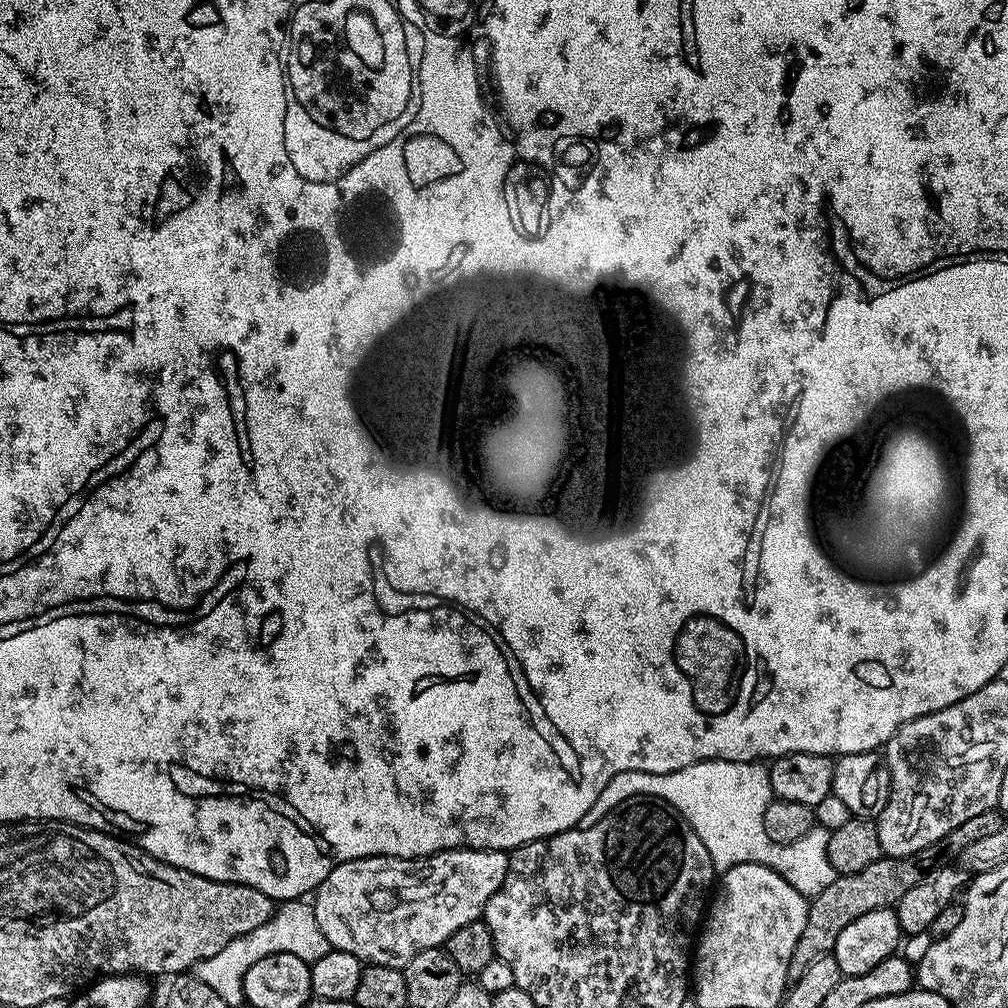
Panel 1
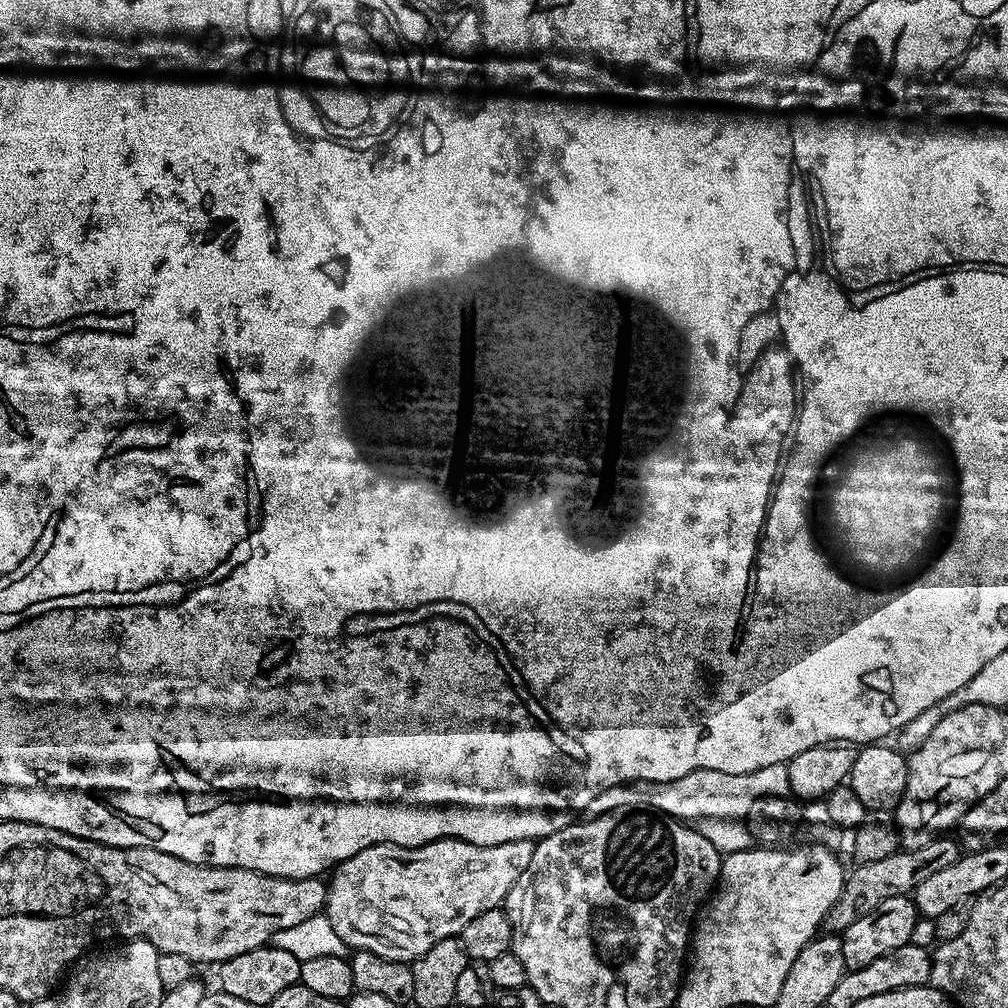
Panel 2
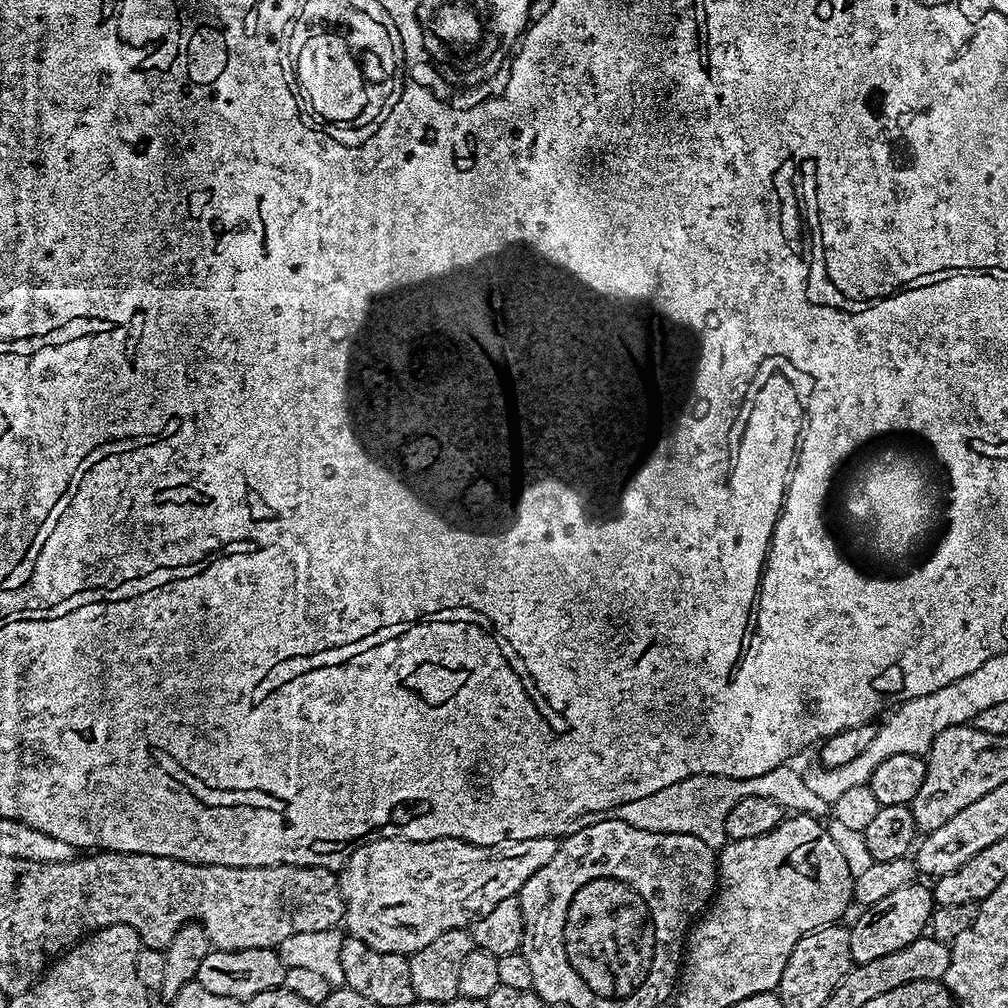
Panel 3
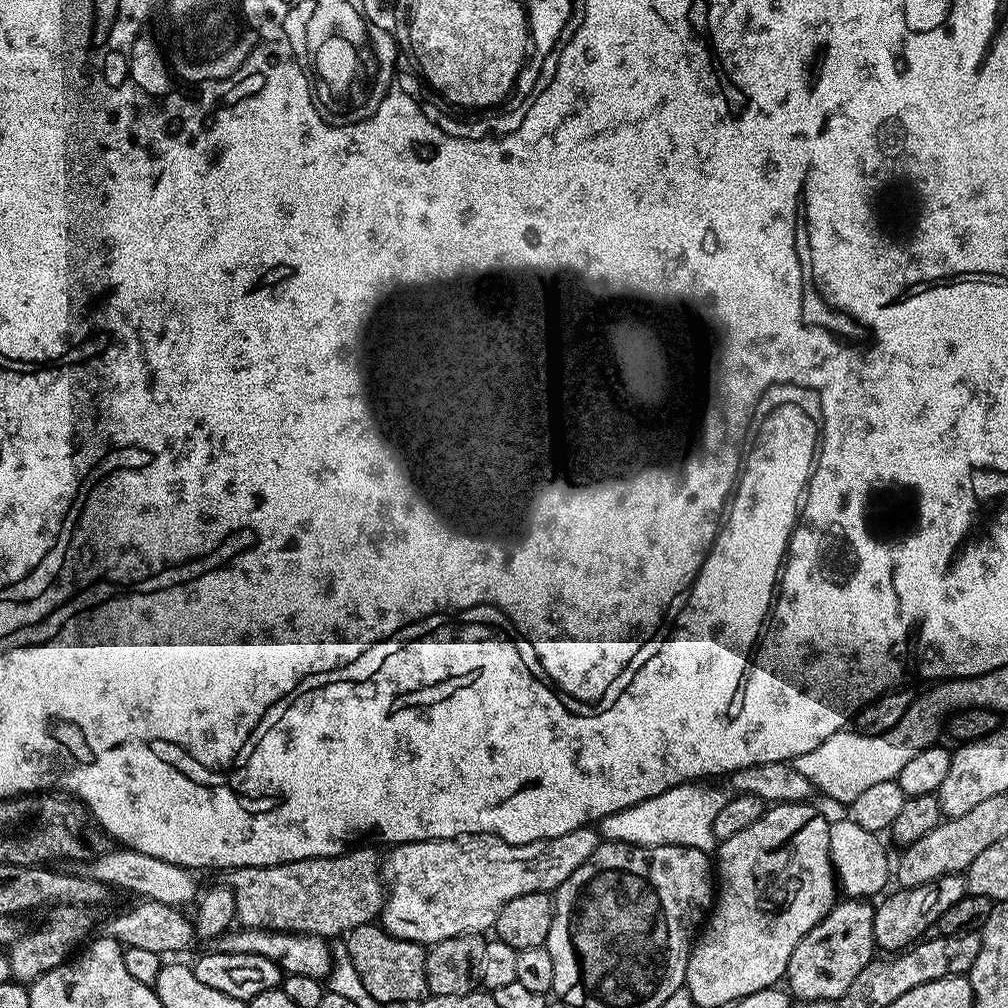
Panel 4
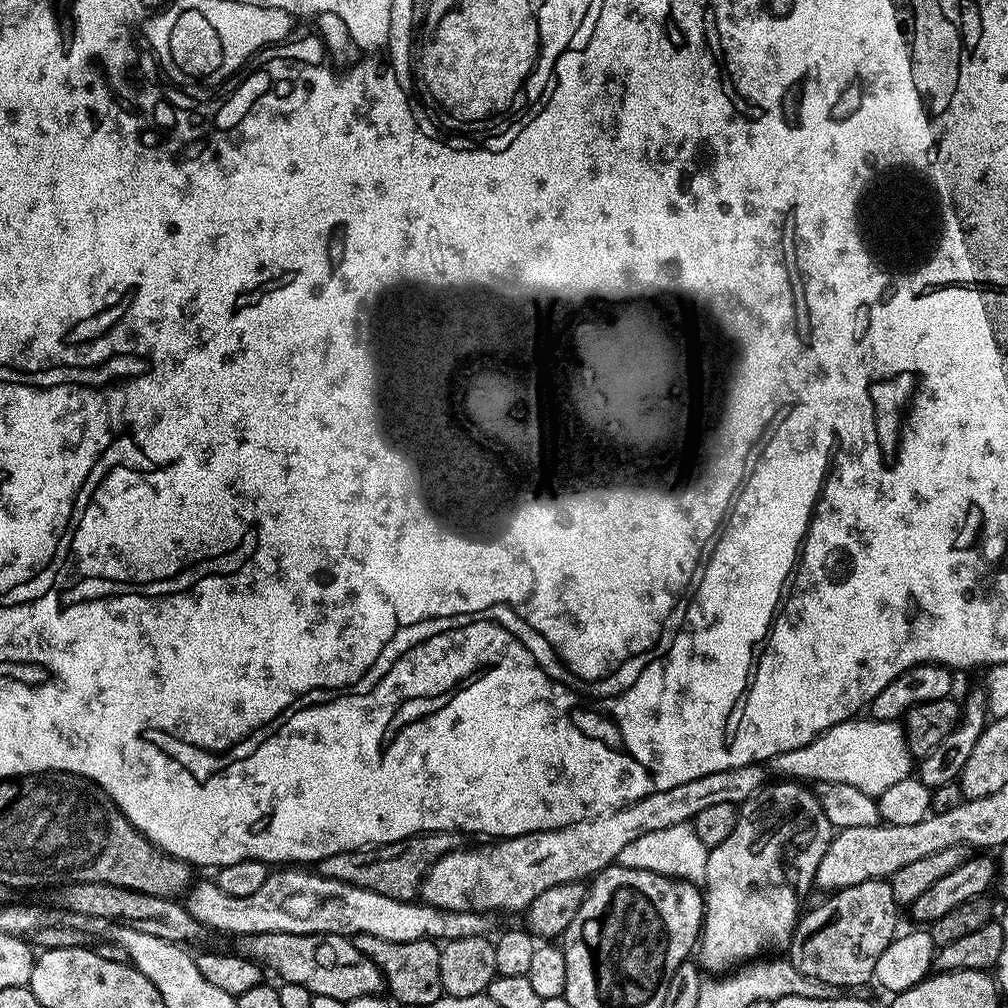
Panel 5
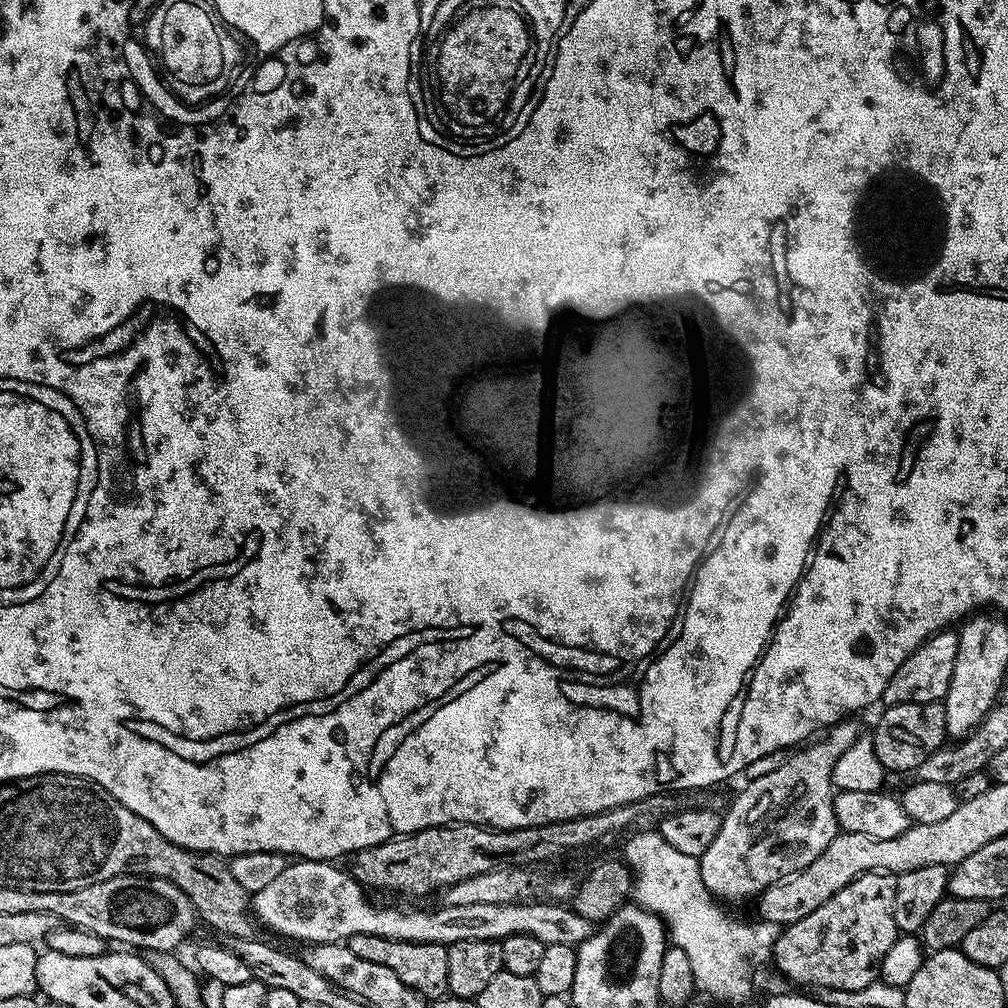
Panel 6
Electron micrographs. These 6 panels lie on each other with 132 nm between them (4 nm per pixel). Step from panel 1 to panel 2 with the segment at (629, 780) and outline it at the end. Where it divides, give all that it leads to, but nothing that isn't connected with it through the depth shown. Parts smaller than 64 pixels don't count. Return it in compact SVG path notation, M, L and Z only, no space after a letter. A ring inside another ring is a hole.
M787 764L766 766L762 770L754 770L750 774L722 774L718 770L694 770L690 774L686 774L686 778L678 778L674 782L666 782L665 784L642 784L639 782L619 784L610 790L604 790L602 794L598 794L598 798L594 798L594 802L590 802L590 806L586 806L582 816L585 820L593 820L610 810L643 806L665 816L673 816L674 819L687 824L689 828L692 828L698 834L702 834L702 838L706 838L706 842L710 842L719 852L727 854L729 852L741 852L753 847L754 841L752 835L748 832L748 826L744 819L747 817L750 806L754 806L754 802L758 798L763 796L787 796L791 791Z

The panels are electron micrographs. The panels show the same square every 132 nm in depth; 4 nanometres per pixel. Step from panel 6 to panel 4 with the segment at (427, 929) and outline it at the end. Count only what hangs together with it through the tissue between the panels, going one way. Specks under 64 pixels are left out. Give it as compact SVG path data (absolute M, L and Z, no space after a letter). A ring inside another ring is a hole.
M123 846L116 848L114 852L104 852L101 856L93 855L87 862L77 863L74 868L75 875L97 880L109 889L121 888L124 892L133 892L136 898L165 903L166 906L177 909L190 903L192 899L191 904L197 899L197 873L193 869L171 864L150 854L135 852L132 848Z

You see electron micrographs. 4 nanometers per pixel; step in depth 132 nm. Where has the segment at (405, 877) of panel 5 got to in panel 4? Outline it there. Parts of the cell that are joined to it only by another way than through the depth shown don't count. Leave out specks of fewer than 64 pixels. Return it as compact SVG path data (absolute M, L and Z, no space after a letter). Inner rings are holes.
M372 846L353 847L343 856L295 860L269 868L234 868L227 876L226 884L232 889L236 903L235 919L246 928L304 933L325 938L343 937L358 926L373 923L384 911L386 884L382 879L382 856Z

